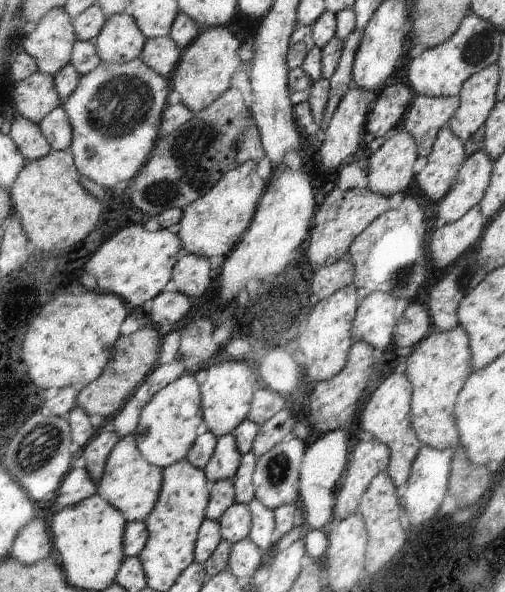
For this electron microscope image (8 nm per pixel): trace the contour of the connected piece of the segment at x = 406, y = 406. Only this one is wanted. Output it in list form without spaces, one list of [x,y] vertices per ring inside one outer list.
[[[403,368],[395,370],[370,394],[369,401],[362,407],[360,418],[360,430],[363,435],[369,433],[372,438],[385,443],[391,450],[391,461],[386,472],[398,488],[411,477],[415,458],[423,448],[423,442],[412,426],[412,389],[411,380]]]

